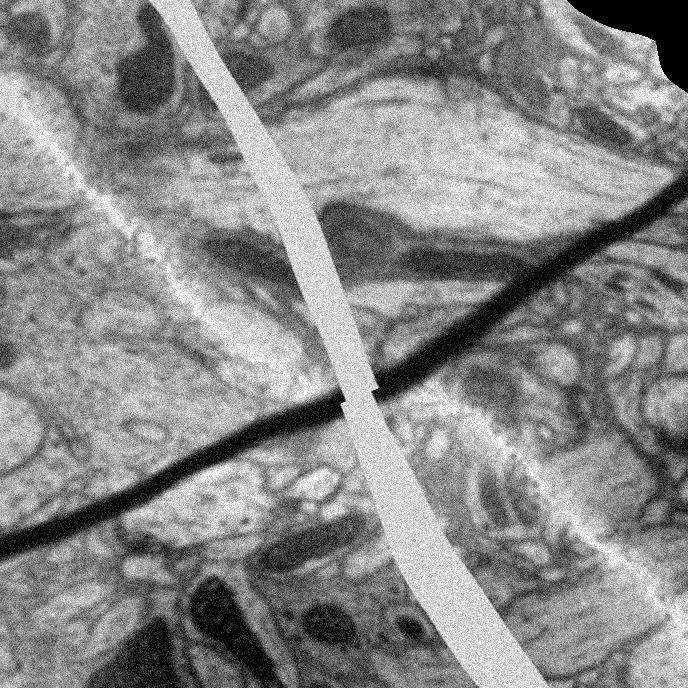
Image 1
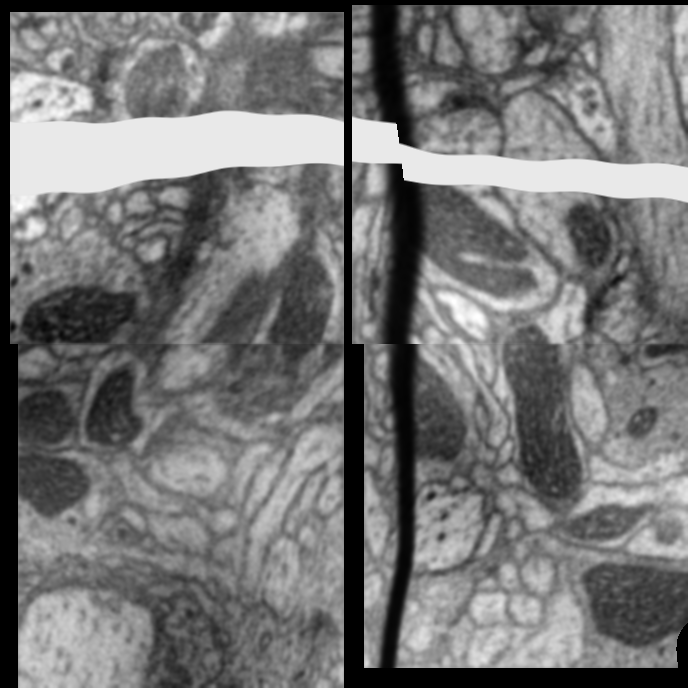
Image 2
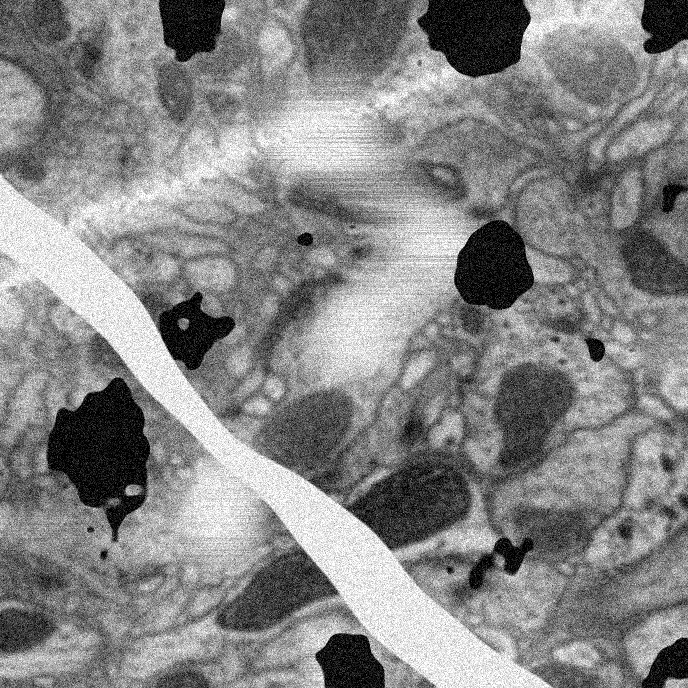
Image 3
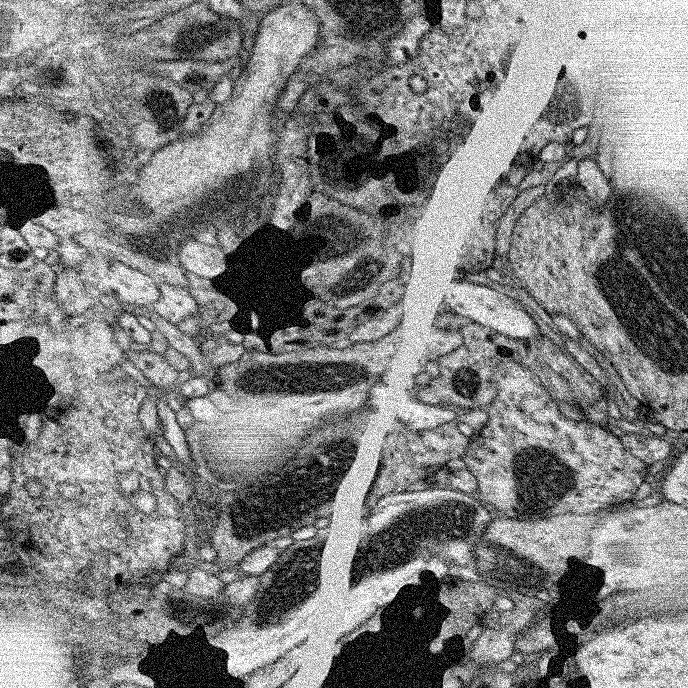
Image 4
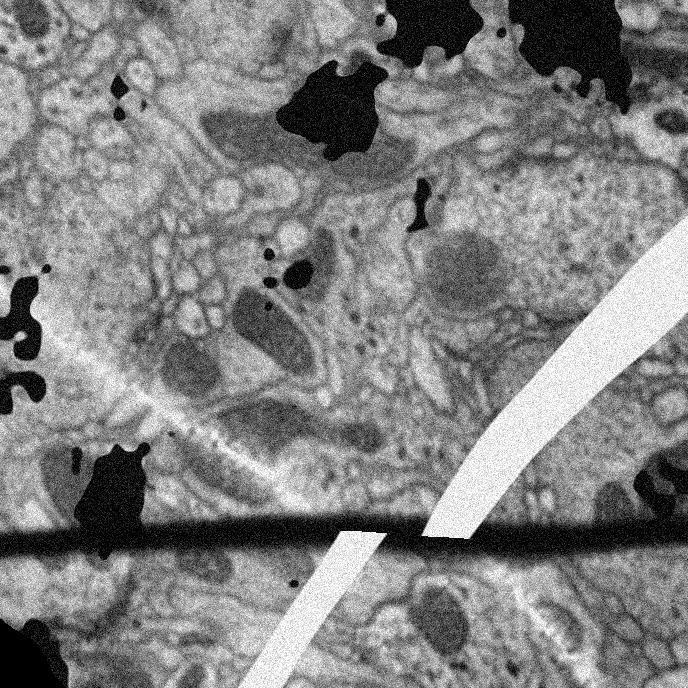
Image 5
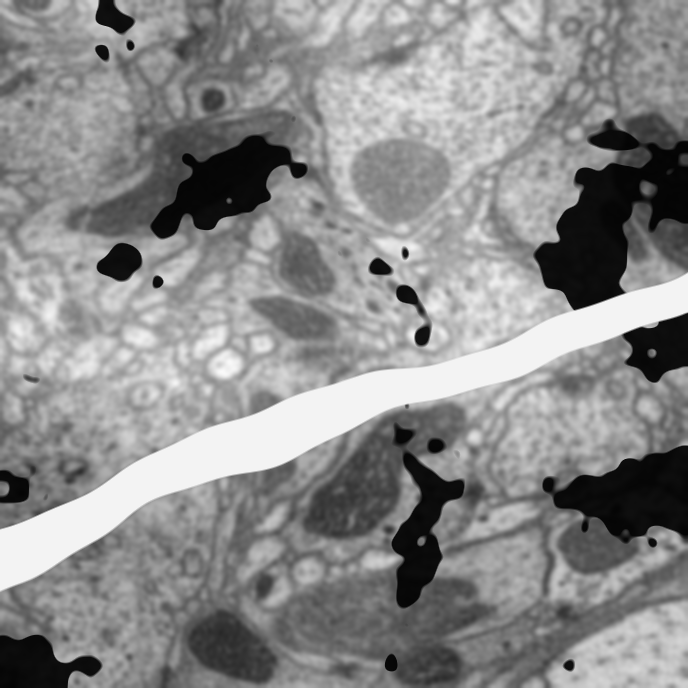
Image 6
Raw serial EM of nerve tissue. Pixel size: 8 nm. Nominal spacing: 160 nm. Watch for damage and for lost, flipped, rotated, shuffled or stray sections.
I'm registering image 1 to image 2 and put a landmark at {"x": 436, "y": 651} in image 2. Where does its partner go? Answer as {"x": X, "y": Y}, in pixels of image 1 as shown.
{"x": 37, "y": 562}

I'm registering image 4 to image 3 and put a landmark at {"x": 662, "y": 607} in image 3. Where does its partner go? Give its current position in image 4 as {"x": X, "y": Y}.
{"x": 629, "y": 630}

